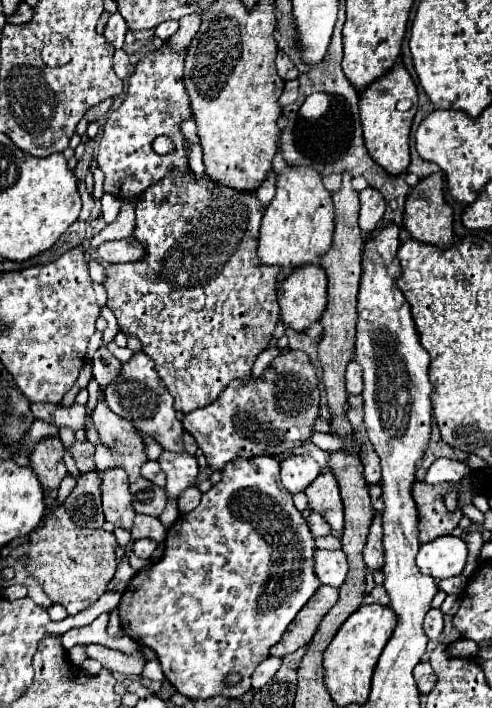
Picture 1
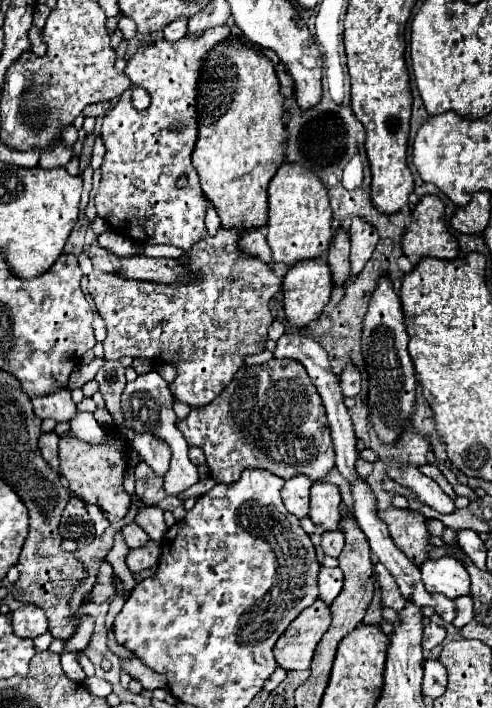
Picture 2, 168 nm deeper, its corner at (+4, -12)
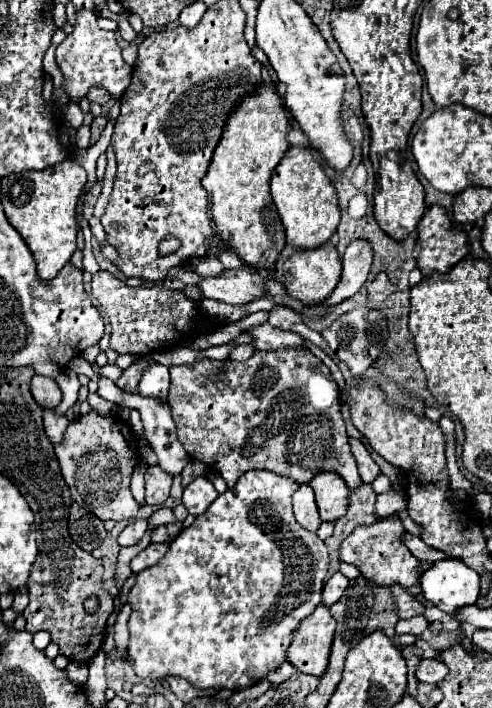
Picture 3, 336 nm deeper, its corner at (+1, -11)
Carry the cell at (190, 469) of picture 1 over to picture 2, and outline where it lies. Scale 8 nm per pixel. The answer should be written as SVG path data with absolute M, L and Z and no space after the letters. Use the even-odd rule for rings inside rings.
M142 432L142 434L134 434L132 440L132 448L142 456L142 460L158 474L164 476L168 472L168 464L170 464L170 446L152 436L150 432Z

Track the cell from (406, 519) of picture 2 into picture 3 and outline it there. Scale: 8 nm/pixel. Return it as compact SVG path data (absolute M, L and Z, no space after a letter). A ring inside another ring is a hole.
M397 515L383 517L371 525L355 527L355 531L339 547L341 561L355 565L367 579L375 581L377 585L399 583L409 589L417 585L421 579L421 573L417 571L421 561L417 561L417 557L413 557L413 553L405 547L405 541L403 541L405 533L407 531L403 527L403 521Z

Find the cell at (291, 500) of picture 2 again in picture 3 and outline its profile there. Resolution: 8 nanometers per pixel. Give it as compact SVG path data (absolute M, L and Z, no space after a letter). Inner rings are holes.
M301 483L299 489L293 493L293 513L297 523L309 531L317 531L317 527L321 525L313 489L307 483Z

